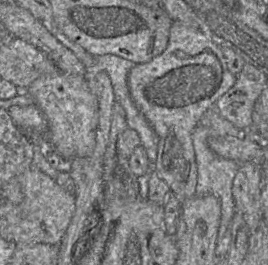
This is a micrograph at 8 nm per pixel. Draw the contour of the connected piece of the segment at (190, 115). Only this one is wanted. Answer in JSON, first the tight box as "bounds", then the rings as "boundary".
{"bounds":[127,22,236,203],"boundary":[[[174,22],[164,52],[149,62],[137,63],[128,74],[127,82],[133,102],[155,133],[162,138],[162,141],[157,140],[158,152],[151,170],[154,170],[157,176],[165,181],[181,203],[195,195],[197,184],[193,133],[199,126],[203,115],[215,106],[218,99],[226,94],[236,81],[236,74],[233,74],[227,67],[223,54],[225,49],[229,48],[215,43],[202,31],[200,26]]]}

